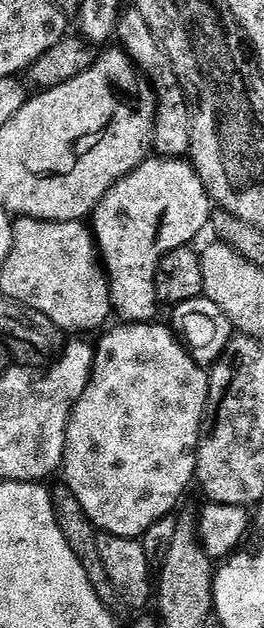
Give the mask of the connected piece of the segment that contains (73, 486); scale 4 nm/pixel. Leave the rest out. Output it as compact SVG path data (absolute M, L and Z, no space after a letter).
M160 321L124 323L116 326L120 327L114 328L113 331L105 330L99 336L101 337L100 344L96 347L96 356L92 359L92 367L90 366L88 387L81 393L79 401L74 405L71 417L68 418L62 476L64 475L64 483L68 486L69 493L76 498L77 505L84 510L85 517L94 526L101 527L98 529L103 534L139 540L158 520L169 518L181 506L179 503L184 490L190 485L193 486L196 477L196 449L200 445L206 412L210 407L210 395L208 399L210 375L205 368L199 367L192 360L187 346L177 338L171 326L164 324L163 327Z

